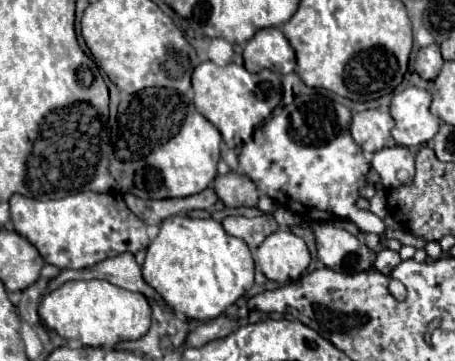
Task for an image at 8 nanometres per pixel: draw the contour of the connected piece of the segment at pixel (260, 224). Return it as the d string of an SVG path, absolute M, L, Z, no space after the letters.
M259 215L259 217L225 217L223 229L233 235L243 239L251 249L257 249L265 237L275 233L279 229L279 223L275 221L273 215Z

